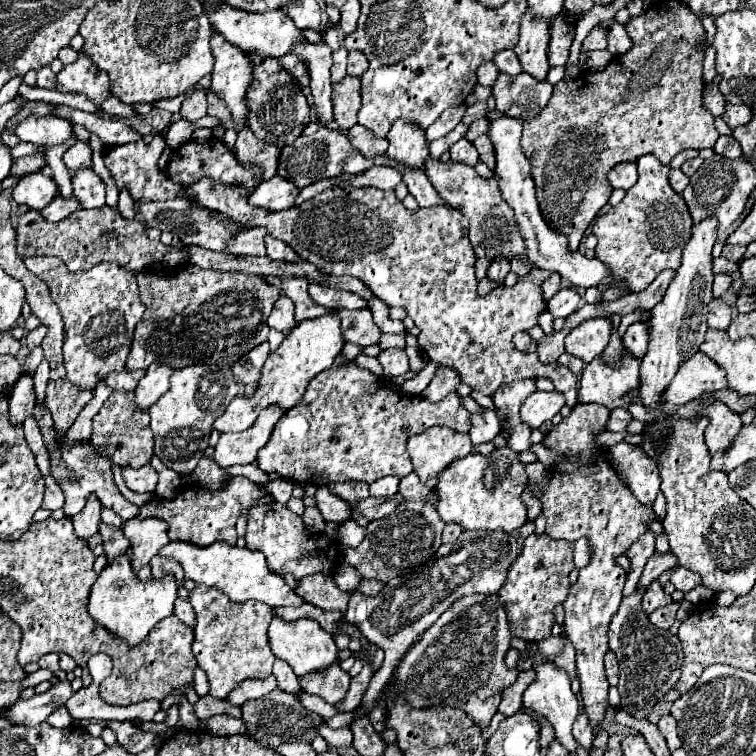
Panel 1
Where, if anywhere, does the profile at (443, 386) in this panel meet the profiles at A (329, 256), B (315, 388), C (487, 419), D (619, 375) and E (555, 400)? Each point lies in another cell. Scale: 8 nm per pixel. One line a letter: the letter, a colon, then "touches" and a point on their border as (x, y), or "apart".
A: touches (453, 370)
B: touches (438, 400)
C: apart
D: apart
E: apart

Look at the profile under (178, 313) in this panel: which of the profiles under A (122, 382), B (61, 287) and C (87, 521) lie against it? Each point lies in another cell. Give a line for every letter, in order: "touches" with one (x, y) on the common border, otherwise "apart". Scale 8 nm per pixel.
A: touches (134, 369)
B: touches (140, 318)
C: apart

